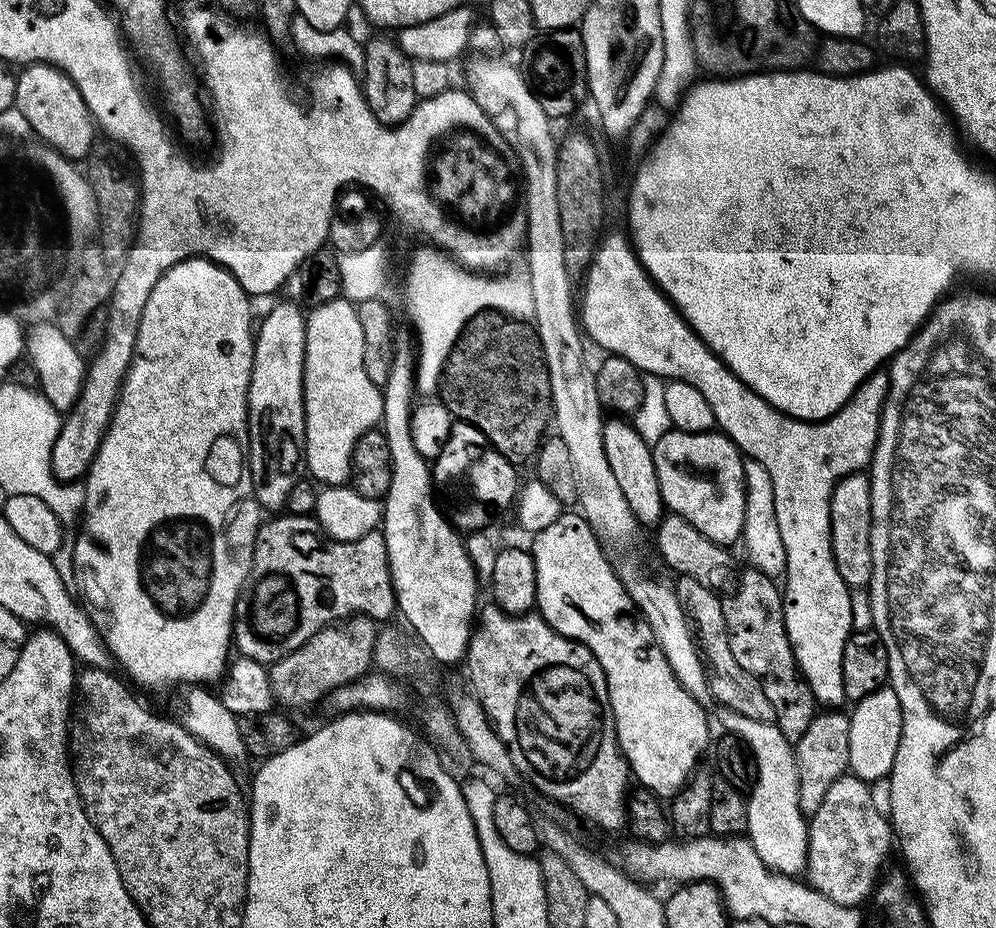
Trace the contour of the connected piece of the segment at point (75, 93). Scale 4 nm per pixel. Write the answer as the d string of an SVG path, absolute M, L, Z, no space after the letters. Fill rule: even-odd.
M25 64L15 73L15 78L14 108L20 111L21 118L37 133L32 132L69 161L83 161L93 151L91 148L96 140L96 132L98 136L98 125L92 119L78 86L74 86L72 79L53 64Z

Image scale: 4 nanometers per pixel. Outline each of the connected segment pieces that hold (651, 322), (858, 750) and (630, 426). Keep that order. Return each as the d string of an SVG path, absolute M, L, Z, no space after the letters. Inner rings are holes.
M627 235L603 237L583 280L584 293L581 296L579 293L578 296L578 323L583 335L588 340L592 339L598 347L605 348L605 353L634 362L636 368L649 376L659 376L665 381L690 382L690 386L694 386L698 394L710 402L716 428L729 440L733 440L747 459L758 462L766 474L770 474L770 482L774 486L774 518L778 518L778 534L782 534L782 546L786 550L786 566L782 577L786 634L790 638L803 683L816 699L817 705L843 705L842 650L853 633L851 594L848 584L842 582L842 574L838 574L838 566L834 562L832 535L828 525L828 499L843 476L867 469L871 465L880 437L880 414L888 398L890 377L884 370L870 373L856 387L856 393L827 420L798 420L767 404L708 349L706 342L702 342L700 335L680 315L676 305L657 288L640 263Z
M885 686L874 694L855 701L853 708L856 709L850 712L850 758L848 759L851 775L869 782L880 779L883 781L892 771L894 758L898 754L898 746L902 738L902 710L898 702L898 693L891 686Z
M608 418L604 423L604 446L610 466L625 495L633 517L640 526L655 526L666 514L662 490L658 486L658 474L654 470L652 445L646 443L642 434L638 434L635 423L624 418Z

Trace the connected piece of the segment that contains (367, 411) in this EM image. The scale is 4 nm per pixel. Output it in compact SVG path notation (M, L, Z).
M343 298L334 302L326 302L322 306L312 308L307 313L308 329L306 330L306 354L304 358L330 358L332 366L304 366L304 372L334 372L334 380L322 380L324 392L328 392L328 384L340 386L340 400L304 400L304 449L306 450L307 475L313 476L324 486L344 486L352 475L352 451L362 438L362 434L373 431L381 423L384 415L384 393L381 385L370 382L366 374L366 366L362 366L362 322L358 322L356 304Z

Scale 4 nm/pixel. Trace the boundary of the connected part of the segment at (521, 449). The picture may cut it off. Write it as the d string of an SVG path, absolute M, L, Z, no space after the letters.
M531 327L524 328L521 332L516 332L512 336L516 344L521 344L521 348L501 347L496 355L487 357L486 363L492 369L485 374L484 380L476 376L476 361L478 356L474 353L462 353L458 356L460 368L455 364L455 359L445 359L442 365L442 371L438 376L438 396L439 403L445 404L451 410L453 417L457 421L471 424L477 428L485 438L498 450L498 454L508 461L509 465L524 464L533 459L546 439L548 426L553 419L551 382L548 380L548 370L541 352L540 341L537 334Z

